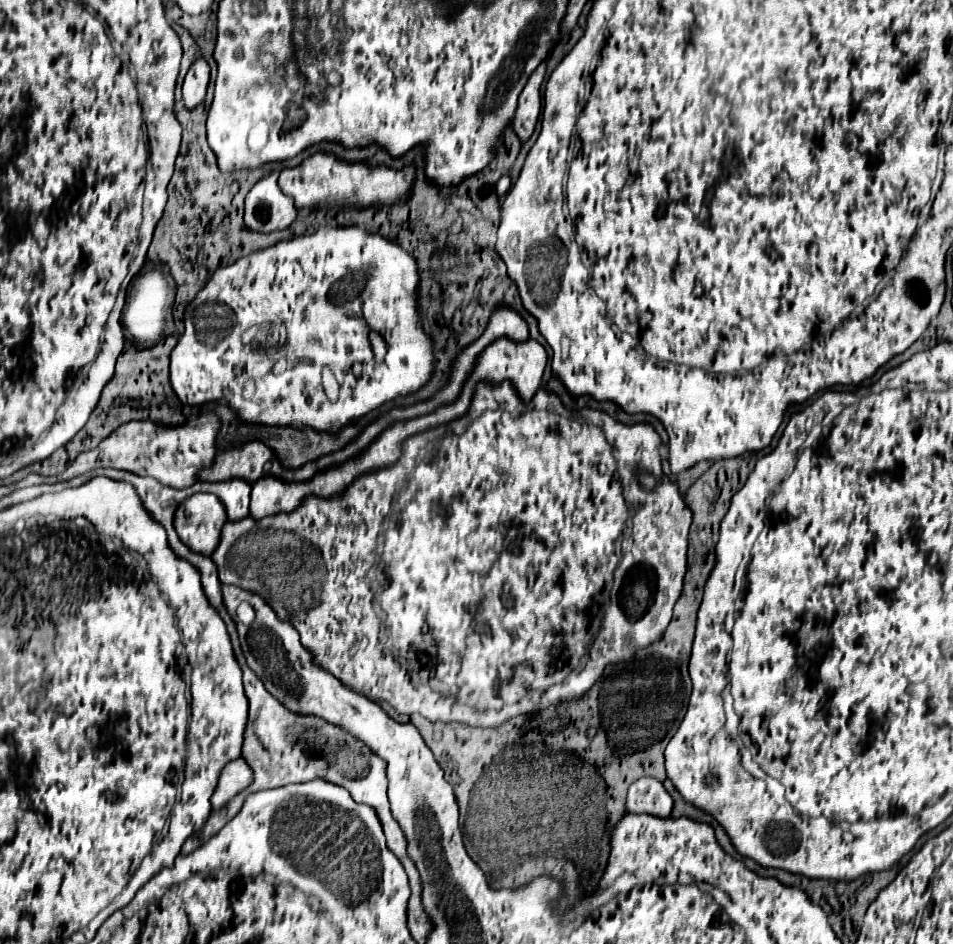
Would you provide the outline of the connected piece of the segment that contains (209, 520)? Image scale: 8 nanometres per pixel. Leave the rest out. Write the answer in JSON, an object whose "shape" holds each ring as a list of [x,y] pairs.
{"shape":[[[194,494],[184,500],[174,514],[178,538],[200,554],[212,554],[220,542],[220,530],[226,524],[226,510],[212,494]]]}

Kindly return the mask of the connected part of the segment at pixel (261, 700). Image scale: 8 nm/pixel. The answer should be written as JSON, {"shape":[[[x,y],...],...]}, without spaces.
{"shape":[[[202,574],[202,580],[212,580],[212,592],[204,592],[206,598],[214,608],[218,608],[218,614],[222,614],[222,620],[226,624],[228,634],[234,649],[234,653],[242,672],[244,672],[244,692],[250,702],[248,710],[248,724],[246,724],[246,734],[244,734],[244,744],[242,744],[242,756],[250,766],[254,766],[254,778],[238,798],[232,798],[226,804],[226,822],[230,822],[236,812],[242,808],[242,802],[248,794],[258,792],[258,790],[268,790],[268,788],[280,788],[286,784],[294,782],[308,782],[314,778],[328,780],[336,786],[342,786],[350,792],[354,802],[368,804],[376,810],[384,834],[386,834],[386,844],[388,850],[398,856],[402,866],[406,868],[410,886],[422,886],[418,868],[414,860],[406,852],[406,836],[402,834],[400,824],[390,812],[390,802],[386,796],[386,762],[378,758],[366,744],[358,742],[352,734],[346,734],[340,726],[334,726],[330,722],[322,722],[322,718],[310,718],[310,716],[298,716],[290,710],[286,710],[260,682],[260,678],[248,668],[246,658],[242,650],[235,622],[228,616],[222,596],[220,596],[220,580],[218,574]]]}

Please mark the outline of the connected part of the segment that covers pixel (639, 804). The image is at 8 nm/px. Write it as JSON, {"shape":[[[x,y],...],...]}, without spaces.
{"shape":[[[640,778],[628,788],[626,806],[632,814],[654,814],[658,818],[668,818],[672,812],[672,796],[654,778]]]}

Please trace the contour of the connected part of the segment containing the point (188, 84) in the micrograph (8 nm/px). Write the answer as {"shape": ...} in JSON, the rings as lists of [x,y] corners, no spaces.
{"shape":[[[198,58],[194,62],[194,66],[190,66],[190,70],[188,70],[186,78],[184,78],[182,94],[184,94],[186,108],[194,108],[204,100],[208,80],[210,80],[210,66],[206,64],[204,58]]]}

